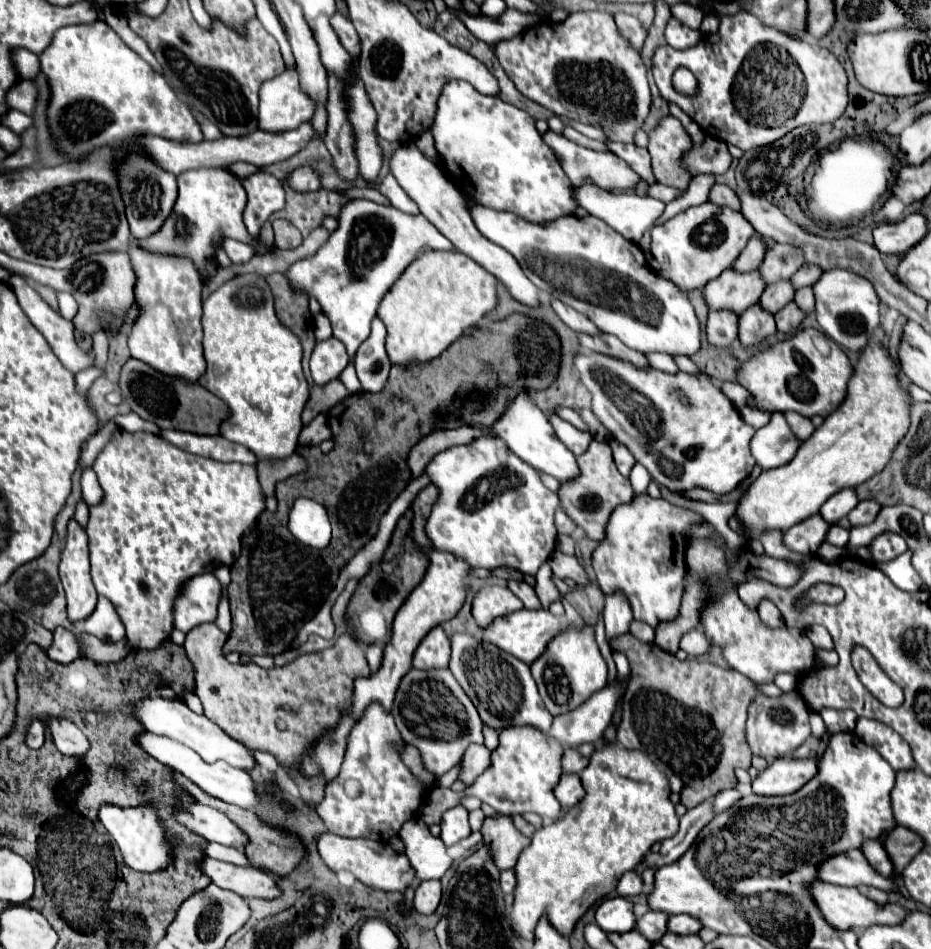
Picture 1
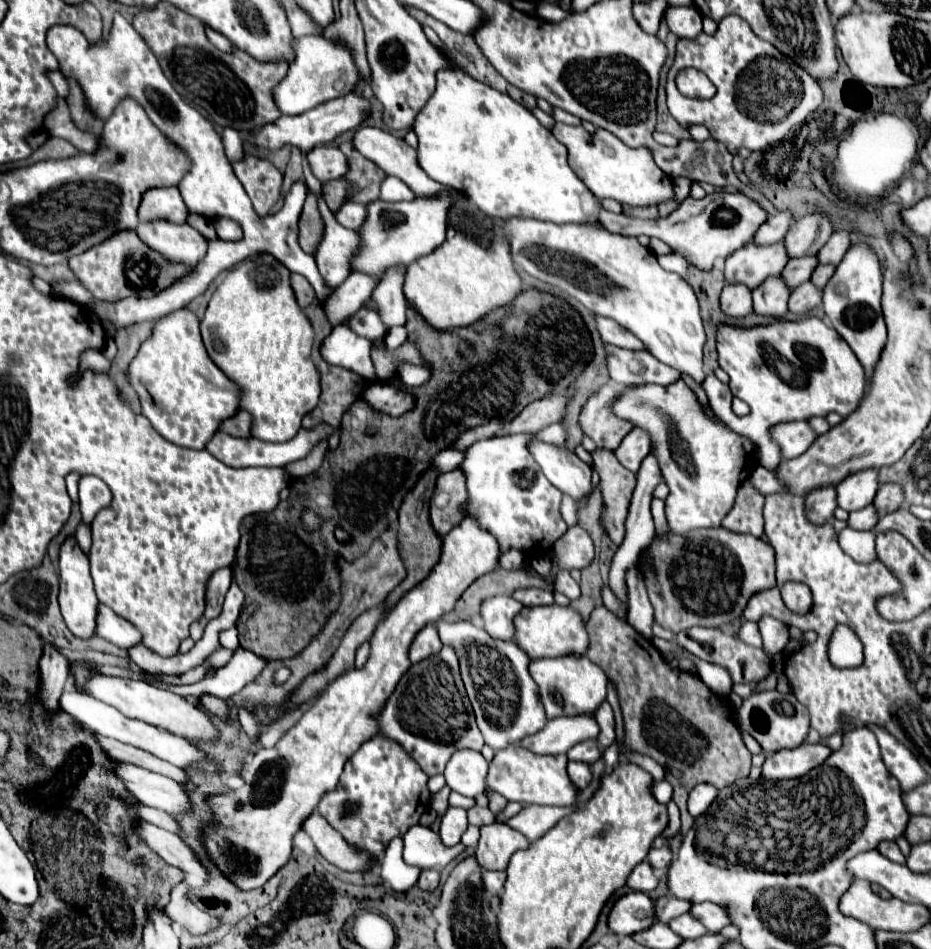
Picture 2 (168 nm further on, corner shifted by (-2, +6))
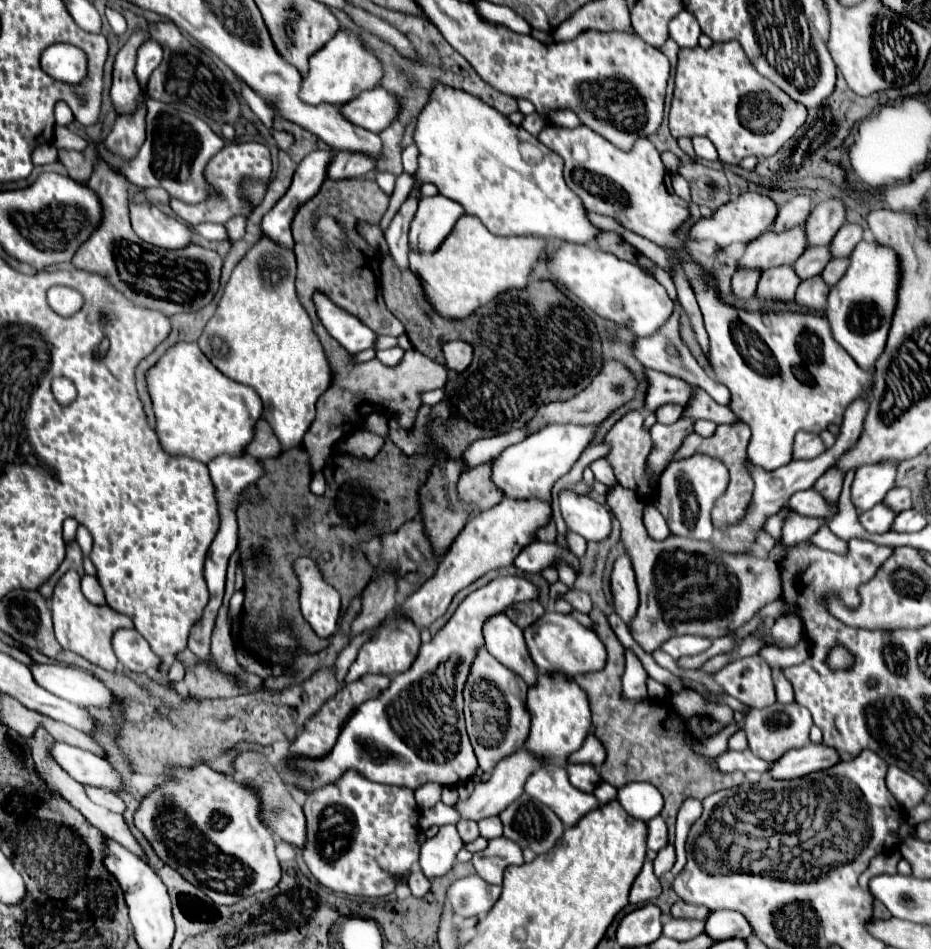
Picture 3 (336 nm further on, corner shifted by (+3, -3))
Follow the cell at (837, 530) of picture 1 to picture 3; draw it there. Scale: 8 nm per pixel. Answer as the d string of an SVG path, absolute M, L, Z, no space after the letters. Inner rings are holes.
M877 504L877 506L873 506L871 510L867 510L867 512L861 512L859 514L859 522L861 522L861 526L867 530L867 532L877 532L877 534L883 534L883 532L887 532L889 528L891 528L891 522L895 520L895 512L893 510L889 510L887 506L883 506L883 504Z

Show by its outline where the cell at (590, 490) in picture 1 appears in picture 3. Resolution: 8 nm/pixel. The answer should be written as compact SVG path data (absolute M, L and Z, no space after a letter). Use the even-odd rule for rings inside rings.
M615 484L607 490L607 504L621 524L621 542L637 576L641 604L637 616L631 622L631 634L645 652L653 652L661 646L661 642L685 632L701 634L711 640L733 634L737 628L749 622L759 612L759 608L781 596L779 570L773 560L757 558L755 554L717 554L717 550L713 550L713 542L681 538L681 536L657 542L647 536L647 530L643 526L645 502L637 496L635 490L629 490L621 484Z

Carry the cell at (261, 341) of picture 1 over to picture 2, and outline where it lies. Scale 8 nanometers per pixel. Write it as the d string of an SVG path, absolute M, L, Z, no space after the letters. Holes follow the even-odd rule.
M270 253L246 259L214 291L200 331L212 361L242 387L240 405L254 417L252 435L272 443L296 437L302 417L318 403L320 373L310 359L314 329L294 297L290 271Z

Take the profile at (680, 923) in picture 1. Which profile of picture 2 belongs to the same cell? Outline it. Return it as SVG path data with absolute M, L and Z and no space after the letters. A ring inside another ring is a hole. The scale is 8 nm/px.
M694 903L690 911L712 933L718 933L720 929L724 929L726 925L730 925L728 911L722 905L716 905L716 903Z

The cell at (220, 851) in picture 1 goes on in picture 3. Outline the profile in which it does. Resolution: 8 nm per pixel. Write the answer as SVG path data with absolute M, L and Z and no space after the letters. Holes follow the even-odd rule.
M87 788L87 794L89 794L89 798L95 804L105 806L111 812L119 812L119 814L125 812L125 802L117 794L113 794L109 790L103 790L103 788Z

